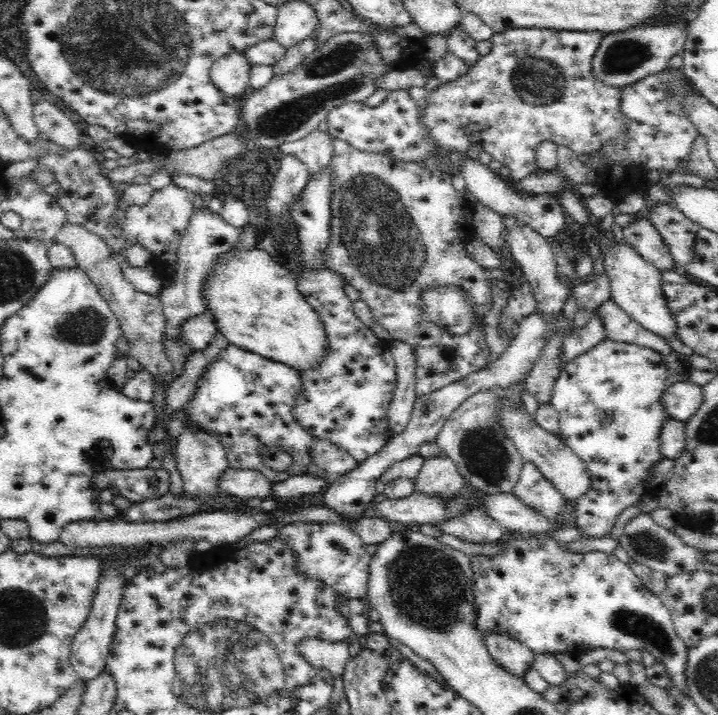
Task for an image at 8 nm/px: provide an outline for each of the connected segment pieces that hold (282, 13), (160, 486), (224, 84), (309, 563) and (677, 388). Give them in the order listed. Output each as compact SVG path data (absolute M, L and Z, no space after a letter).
M288 2L277 8L275 23L271 40L288 51L313 36L316 13L302 2Z
M108 468L108 484L114 484L120 495L134 503L161 498L170 493L170 474L164 469L117 470Z
M240 52L222 56L212 64L211 83L226 97L239 98L249 84L250 64Z
M294 522L294 524L284 524L282 528L279 528L278 537L294 551L300 573L306 573L309 578L322 580L334 592L342 594L347 599L366 599L372 556L366 552L366 545L361 541L356 531L336 522Z
M688 380L669 384L663 391L661 403L667 418L683 422L697 411L702 400L701 386Z

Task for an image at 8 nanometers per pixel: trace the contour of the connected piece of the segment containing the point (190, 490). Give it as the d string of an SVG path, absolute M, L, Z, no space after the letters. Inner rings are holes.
M183 427L175 442L175 461L184 482L184 494L188 494L191 498L220 494L216 480L226 468L229 468L229 463L225 449L218 438L202 429Z

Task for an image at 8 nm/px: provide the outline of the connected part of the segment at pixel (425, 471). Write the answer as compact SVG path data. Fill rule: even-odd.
M442 454L438 458L428 458L423 463L415 481L415 491L420 494L434 494L444 499L458 492L474 490L460 477L454 463Z

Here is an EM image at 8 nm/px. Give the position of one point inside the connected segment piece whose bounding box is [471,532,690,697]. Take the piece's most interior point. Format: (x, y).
(552, 600)

